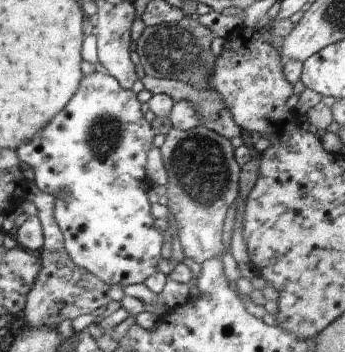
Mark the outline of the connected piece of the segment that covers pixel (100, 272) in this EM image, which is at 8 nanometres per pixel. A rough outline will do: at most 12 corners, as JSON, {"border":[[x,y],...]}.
{"border":[[110,74],[16,149],[75,266],[157,271],[155,131]]}

